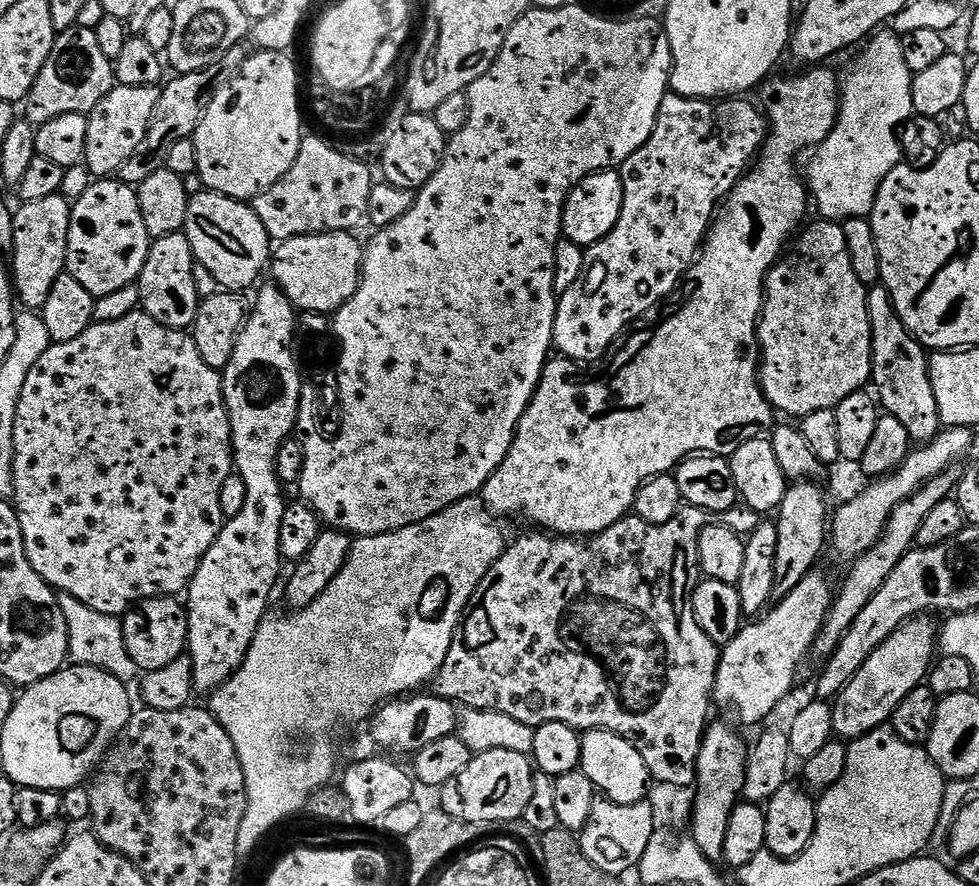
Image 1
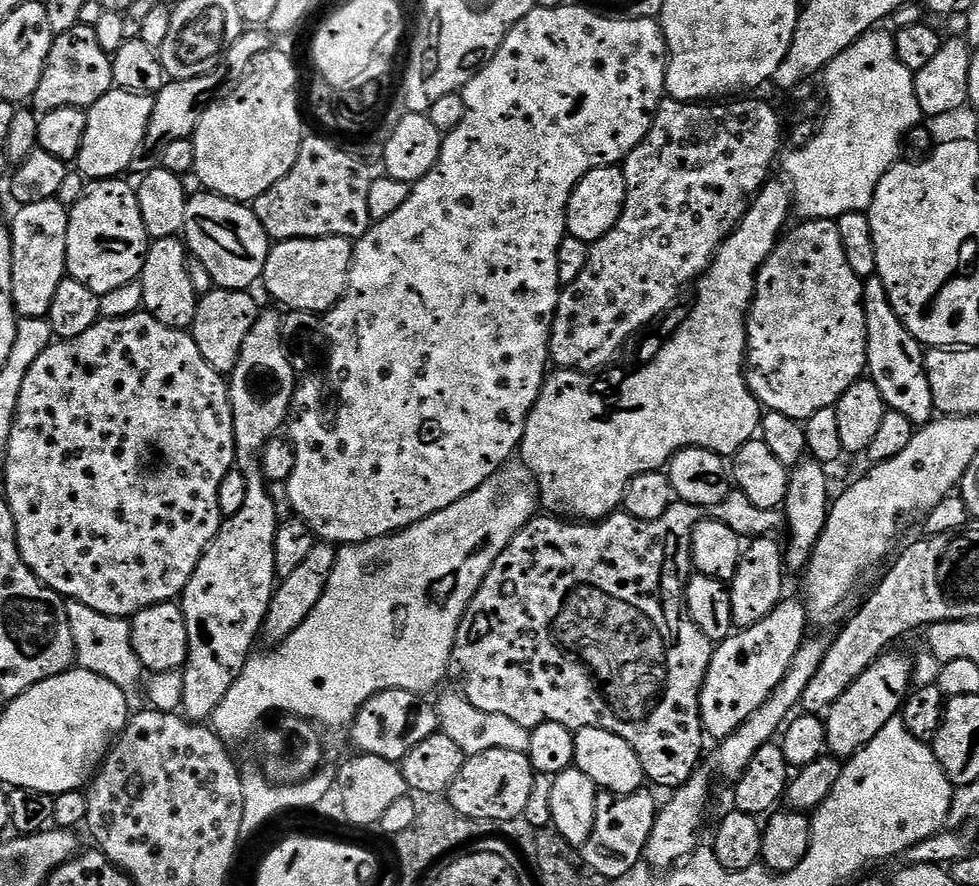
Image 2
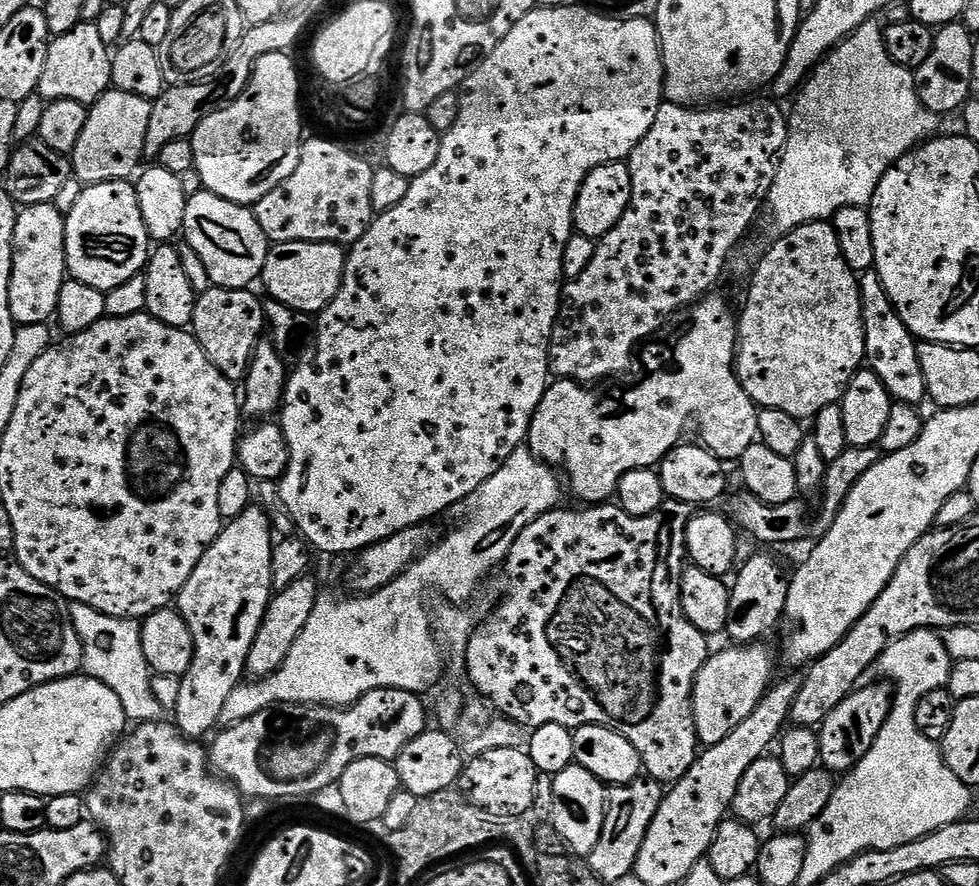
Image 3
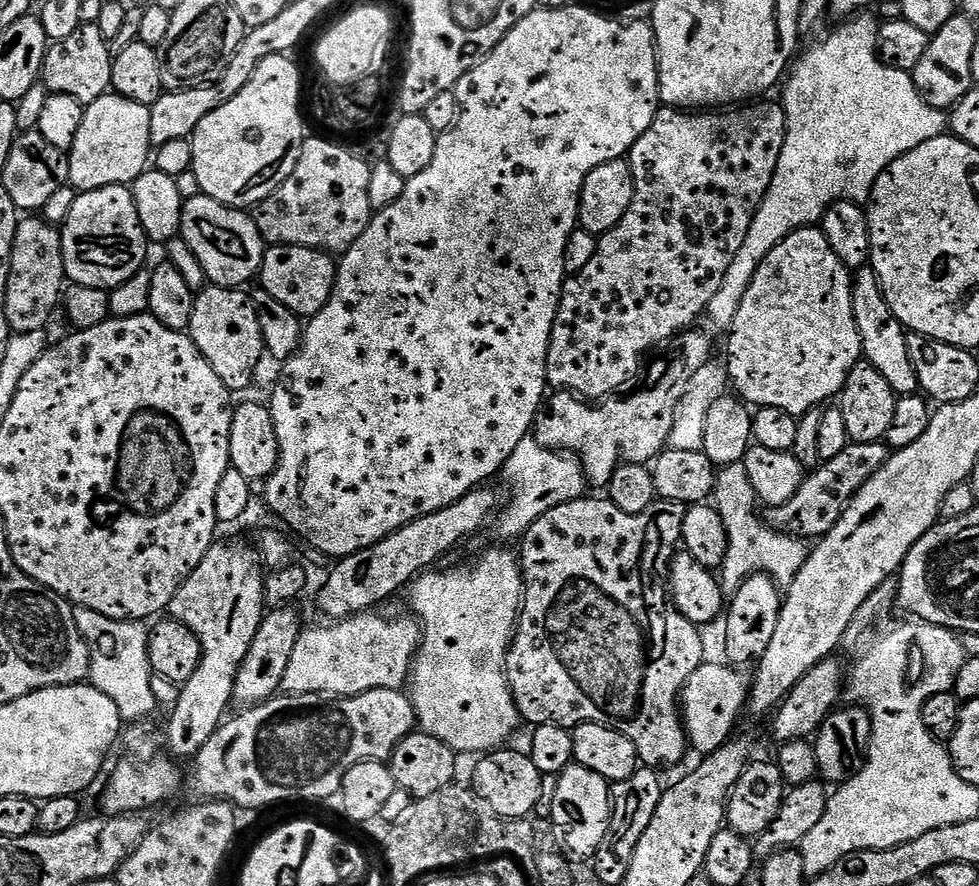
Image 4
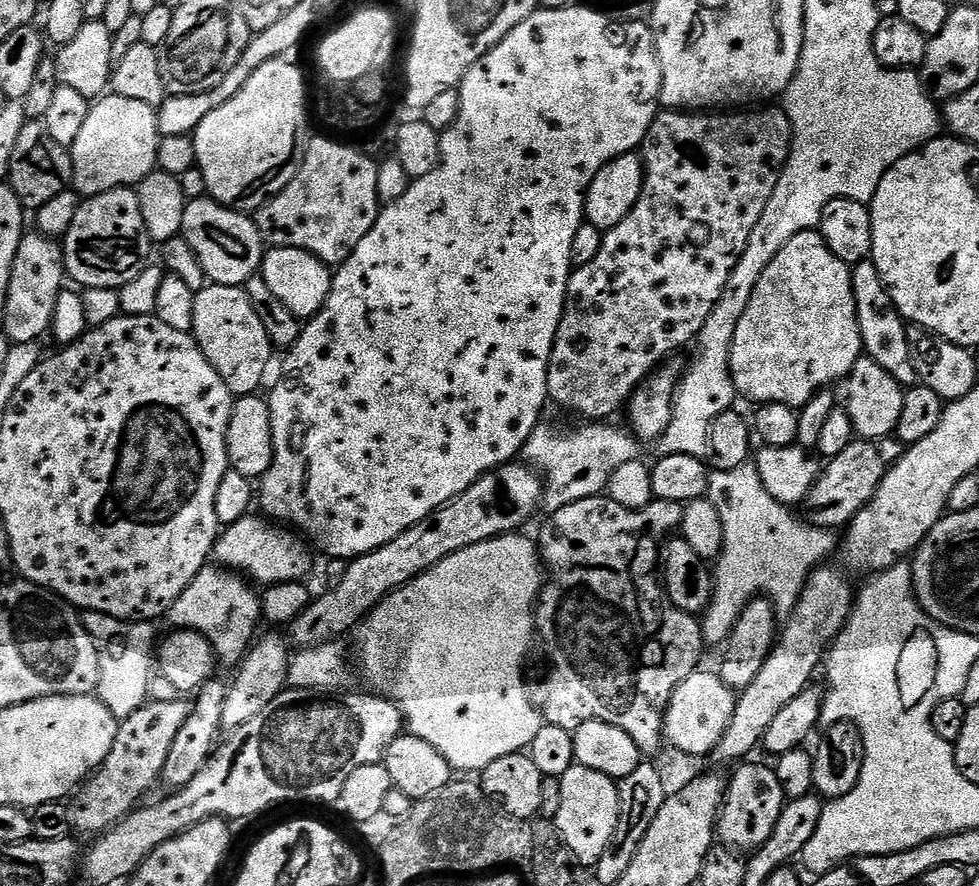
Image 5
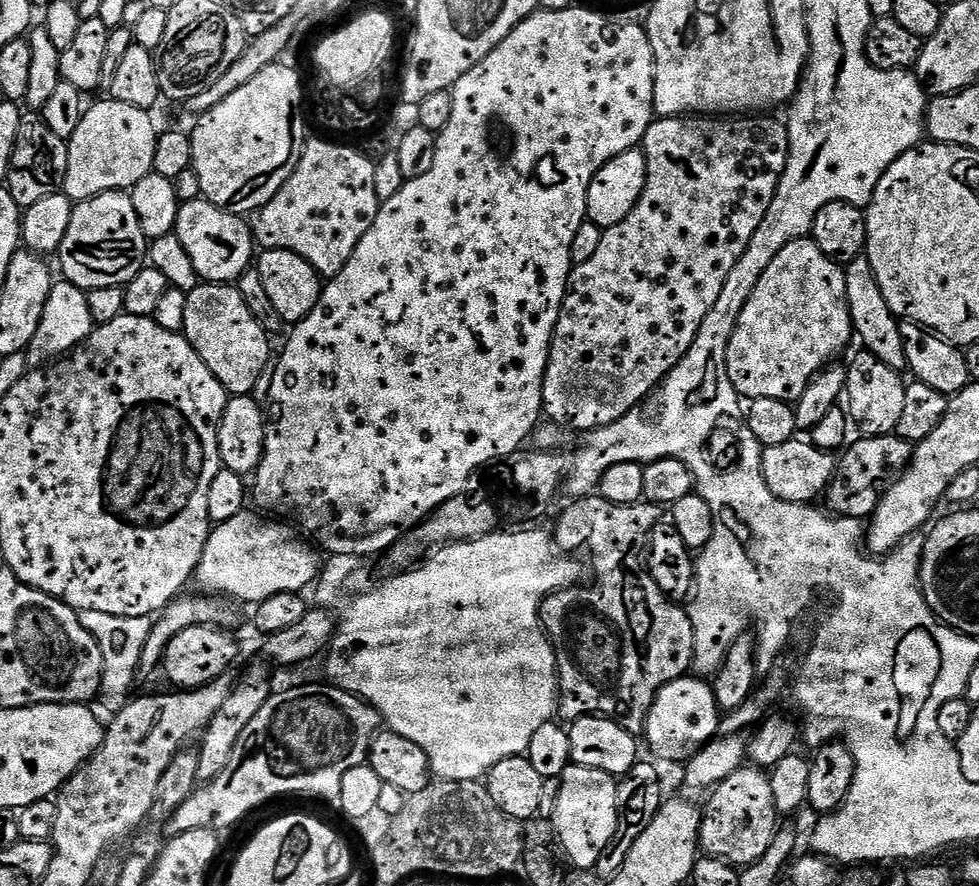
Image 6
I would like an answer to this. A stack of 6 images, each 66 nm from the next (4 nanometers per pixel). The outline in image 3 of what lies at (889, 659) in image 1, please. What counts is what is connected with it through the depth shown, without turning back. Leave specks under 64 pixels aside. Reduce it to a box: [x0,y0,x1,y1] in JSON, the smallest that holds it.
[819,684,894,774]

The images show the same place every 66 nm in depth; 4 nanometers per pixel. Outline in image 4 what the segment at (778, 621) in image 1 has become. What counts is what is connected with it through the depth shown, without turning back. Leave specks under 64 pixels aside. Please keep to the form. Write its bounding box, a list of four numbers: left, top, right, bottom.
[682,662,750,754]

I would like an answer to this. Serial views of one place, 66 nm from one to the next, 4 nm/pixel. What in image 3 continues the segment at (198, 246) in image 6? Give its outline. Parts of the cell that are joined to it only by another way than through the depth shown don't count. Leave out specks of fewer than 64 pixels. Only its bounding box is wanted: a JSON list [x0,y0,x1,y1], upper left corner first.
[183,190,270,288]

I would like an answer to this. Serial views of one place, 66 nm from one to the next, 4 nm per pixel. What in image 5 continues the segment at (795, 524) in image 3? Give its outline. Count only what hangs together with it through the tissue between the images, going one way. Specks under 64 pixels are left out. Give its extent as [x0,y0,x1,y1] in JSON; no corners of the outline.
[802,438,905,530]

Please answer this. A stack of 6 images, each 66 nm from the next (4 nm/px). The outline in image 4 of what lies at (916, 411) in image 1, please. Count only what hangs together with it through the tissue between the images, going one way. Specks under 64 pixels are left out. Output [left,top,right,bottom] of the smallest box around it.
[852,266,920,397]

